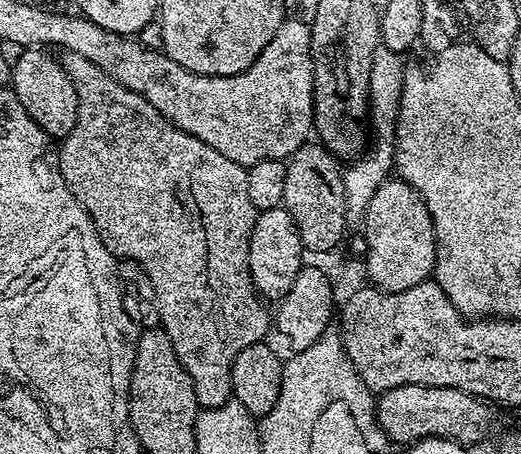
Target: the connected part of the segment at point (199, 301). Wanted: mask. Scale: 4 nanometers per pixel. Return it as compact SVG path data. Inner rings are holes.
M64 52L62 63L64 73L70 78L70 82L74 82L74 90L78 94L78 118L74 122L74 130L69 136L63 137L58 148L62 178L66 178L66 186L70 190L70 194L74 194L74 198L90 214L94 226L104 240L106 250L120 260L138 262L138 266L142 266L142 270L146 270L158 298L160 327L170 338L170 342L174 346L174 354L178 354L178 362L182 362L186 374L190 374L190 378L194 382L197 405L201 409L220 407L233 399L232 363L234 358L238 358L238 354L242 354L242 350L246 350L246 346L261 343L267 337L264 335L267 334L268 328L270 332L269 309L268 312L264 309L265 301L256 291L248 269L250 234L254 230L258 210L254 206L254 202L250 202L250 193L246 190L247 167L238 162L230 162L230 158L226 158L226 154L218 154L218 150L214 150L214 146L206 146L198 138L186 134L186 130L182 130L162 114L158 114L158 110L154 110L154 106L150 106L150 102L146 102L146 98L142 98L142 94L134 94L134 90L128 90L126 86L122 86L122 82L116 82L114 78L110 78L110 74L106 74L106 70L94 66L94 62L82 58L82 54Z

